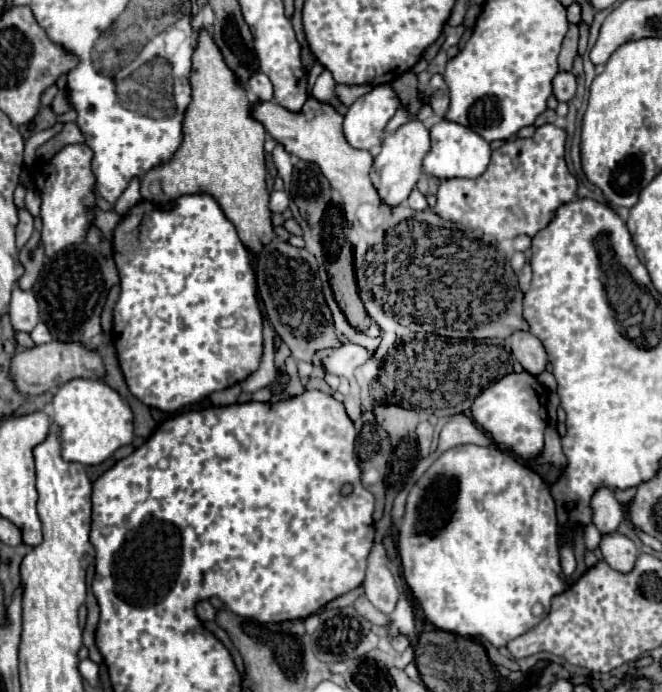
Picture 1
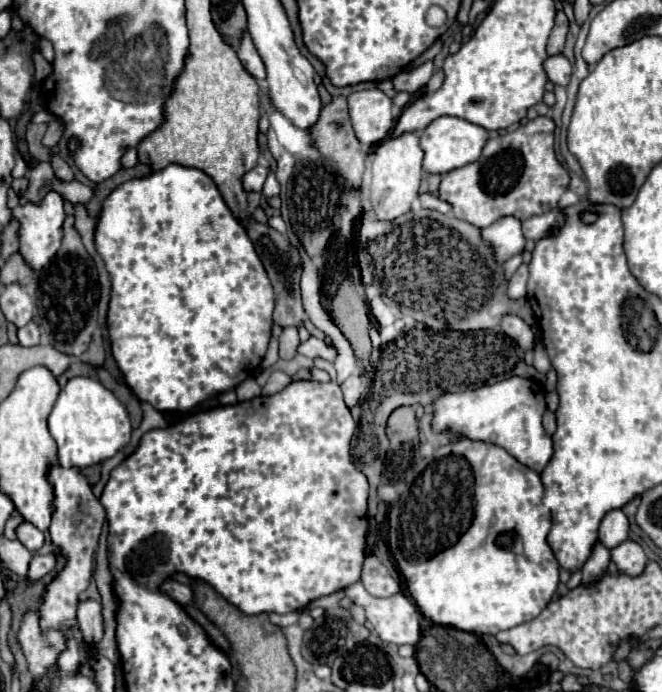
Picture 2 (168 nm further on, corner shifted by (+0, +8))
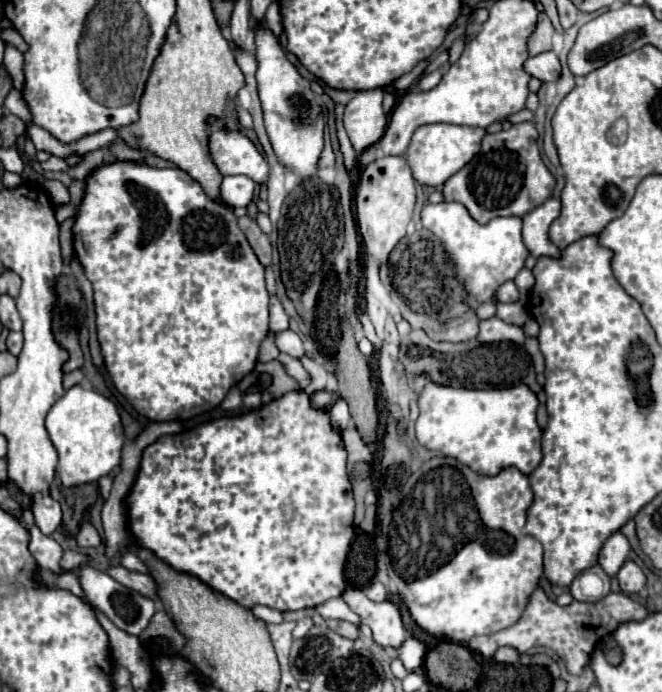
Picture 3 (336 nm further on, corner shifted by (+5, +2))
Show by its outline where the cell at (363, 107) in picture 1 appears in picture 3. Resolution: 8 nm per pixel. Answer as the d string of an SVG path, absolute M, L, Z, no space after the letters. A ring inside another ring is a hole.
M382 89L358 91L346 105L344 129L356 153L380 141L386 129L386 115L382 111Z

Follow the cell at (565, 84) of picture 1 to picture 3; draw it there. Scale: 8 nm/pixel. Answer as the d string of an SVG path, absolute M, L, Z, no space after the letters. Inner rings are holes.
M544 51L538 53L536 57L528 57L524 63L524 71L540 79L542 83L556 81L560 77L560 61L554 51Z

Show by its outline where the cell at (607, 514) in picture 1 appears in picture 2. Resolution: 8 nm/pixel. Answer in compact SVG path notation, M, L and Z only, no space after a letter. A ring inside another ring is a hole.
M613 509L613 511L609 511L601 519L601 525L599 525L599 541L605 547L613 549L621 541L627 539L627 531L629 531L629 523L627 523L625 513L621 509Z

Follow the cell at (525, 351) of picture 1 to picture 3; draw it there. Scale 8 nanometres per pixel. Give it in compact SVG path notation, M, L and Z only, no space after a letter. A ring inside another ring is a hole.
M498 317L480 321L480 331L476 337L480 343L498 343L498 341L514 341L518 345L524 343L524 331L516 325L510 325Z

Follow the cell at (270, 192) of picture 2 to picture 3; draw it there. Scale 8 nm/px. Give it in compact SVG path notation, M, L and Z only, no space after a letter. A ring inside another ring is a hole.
M216 127L208 135L208 149L222 175L246 175L256 183L268 181L268 163L238 127Z

